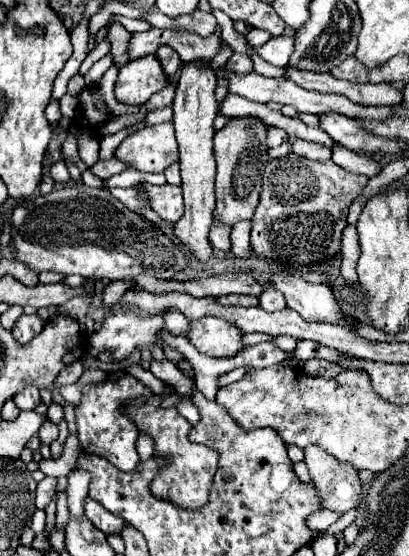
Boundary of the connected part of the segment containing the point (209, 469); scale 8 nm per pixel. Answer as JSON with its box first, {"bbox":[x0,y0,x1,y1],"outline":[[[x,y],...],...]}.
{"bbox":[124,393,220,511],"outline":[[[152,393],[150,397],[136,399],[134,403],[126,405],[124,413],[136,423],[140,433],[152,437],[154,459],[162,463],[162,467],[158,469],[158,473],[154,475],[152,485],[150,485],[152,495],[158,499],[168,499],[176,507],[184,507],[184,509],[194,511],[194,509],[204,507],[204,503],[208,503],[212,479],[214,479],[220,457],[210,447],[204,447],[204,445],[190,441],[192,425],[188,423],[186,417],[182,417],[178,413],[176,407],[168,407],[168,409],[160,407],[164,397],[166,397],[166,393],[162,393],[162,395]]]}

